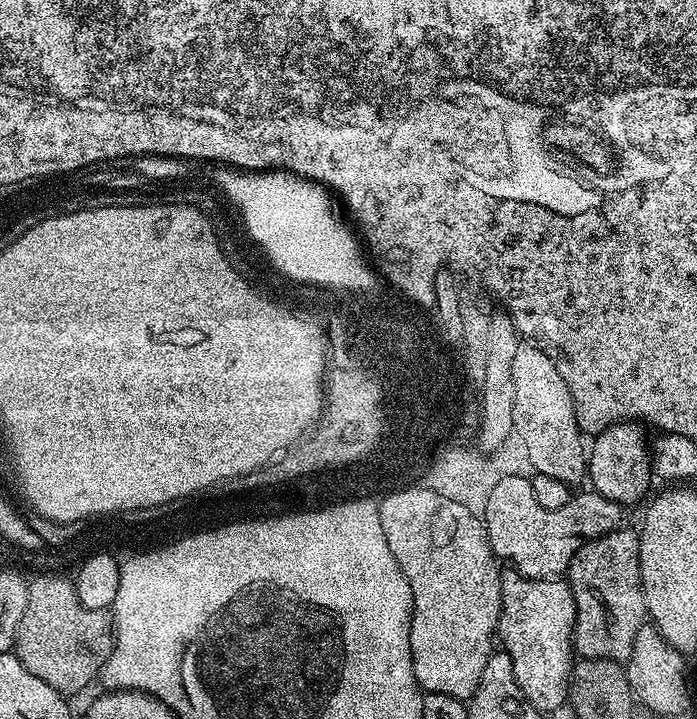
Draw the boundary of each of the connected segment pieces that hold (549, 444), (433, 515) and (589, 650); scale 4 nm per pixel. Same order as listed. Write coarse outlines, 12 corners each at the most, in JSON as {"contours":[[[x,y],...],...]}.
{"contours":[[[531,342],[515,351],[513,421],[533,473],[588,475],[570,386]],[[413,488],[379,501],[412,591],[425,693],[472,699],[498,636],[483,519]],[[639,535],[586,542],[566,579],[575,655],[627,662],[648,614]]]}

